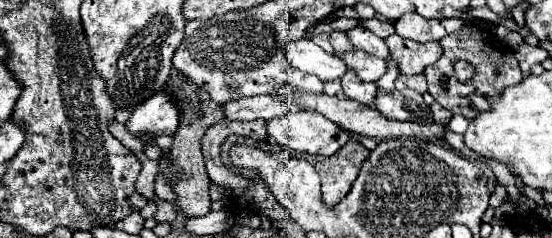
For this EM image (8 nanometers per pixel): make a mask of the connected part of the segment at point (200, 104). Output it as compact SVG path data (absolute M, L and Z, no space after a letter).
M173 71L171 73L171 79L167 81L165 91L171 97L171 101L175 103L175 107L179 109L179 127L177 127L177 133L173 135L171 157L173 157L173 163L177 163L183 169L185 175L173 187L173 191L179 197L177 207L187 217L201 217L201 215L207 215L211 211L209 177L207 177L205 161L203 161L203 153L201 153L201 139L203 139L205 131L211 125L215 125L217 121L223 119L223 105L215 103L205 91L199 91L199 87L195 87L195 83L191 83L189 79L181 77L179 71Z

